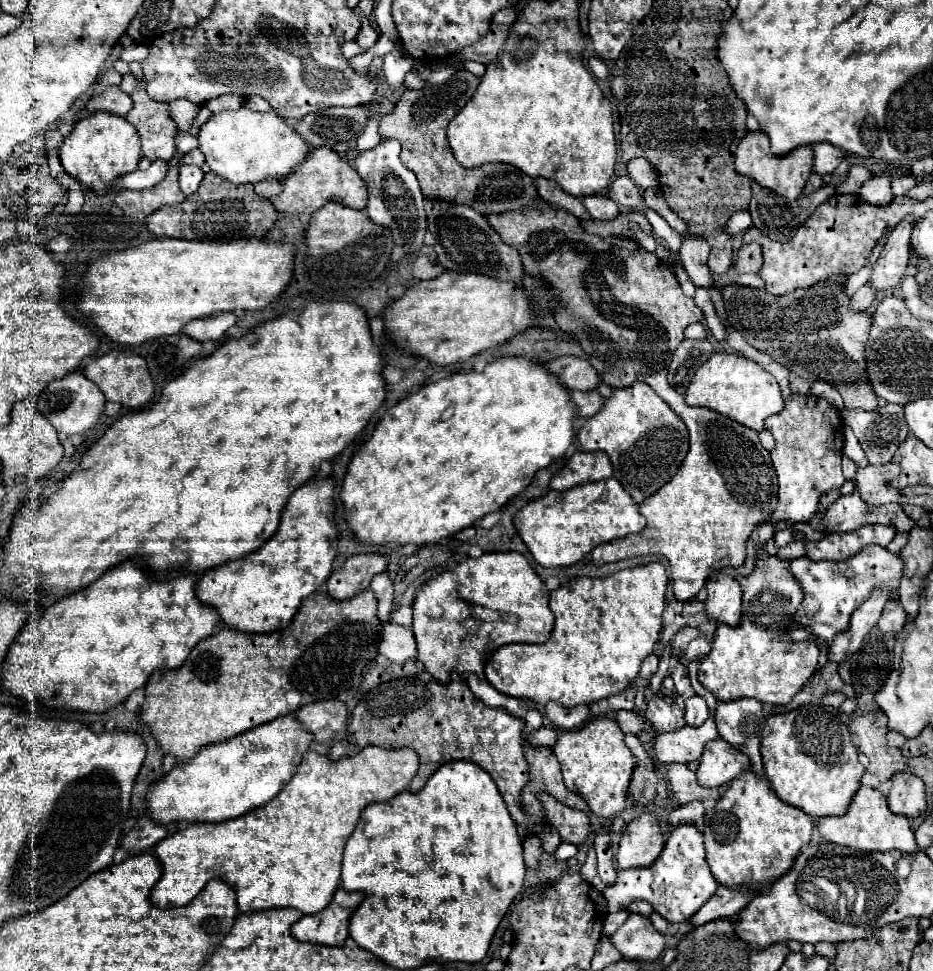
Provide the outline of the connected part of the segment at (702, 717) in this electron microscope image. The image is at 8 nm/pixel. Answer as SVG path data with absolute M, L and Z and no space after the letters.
M700 696L688 698L688 702L686 702L686 724L688 726L700 726L708 720L708 716L710 716L710 712L708 712L704 698L700 698Z

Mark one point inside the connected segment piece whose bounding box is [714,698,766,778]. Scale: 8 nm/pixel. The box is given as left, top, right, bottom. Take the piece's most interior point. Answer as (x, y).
(739, 722)

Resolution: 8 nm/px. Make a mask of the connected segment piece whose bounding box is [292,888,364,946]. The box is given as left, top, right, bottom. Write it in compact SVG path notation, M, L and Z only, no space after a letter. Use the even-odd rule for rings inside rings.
M336 890L334 900L322 912L302 916L292 926L292 936L300 942L312 942L320 946L340 946L348 938L348 924L354 910L364 900L362 892Z

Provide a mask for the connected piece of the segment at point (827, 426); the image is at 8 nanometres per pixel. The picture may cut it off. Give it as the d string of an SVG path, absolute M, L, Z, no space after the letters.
M792 394L780 414L766 418L766 430L774 436L776 448L770 452L778 474L778 508L774 520L810 522L816 516L820 496L842 488L842 424L840 410L814 394Z

